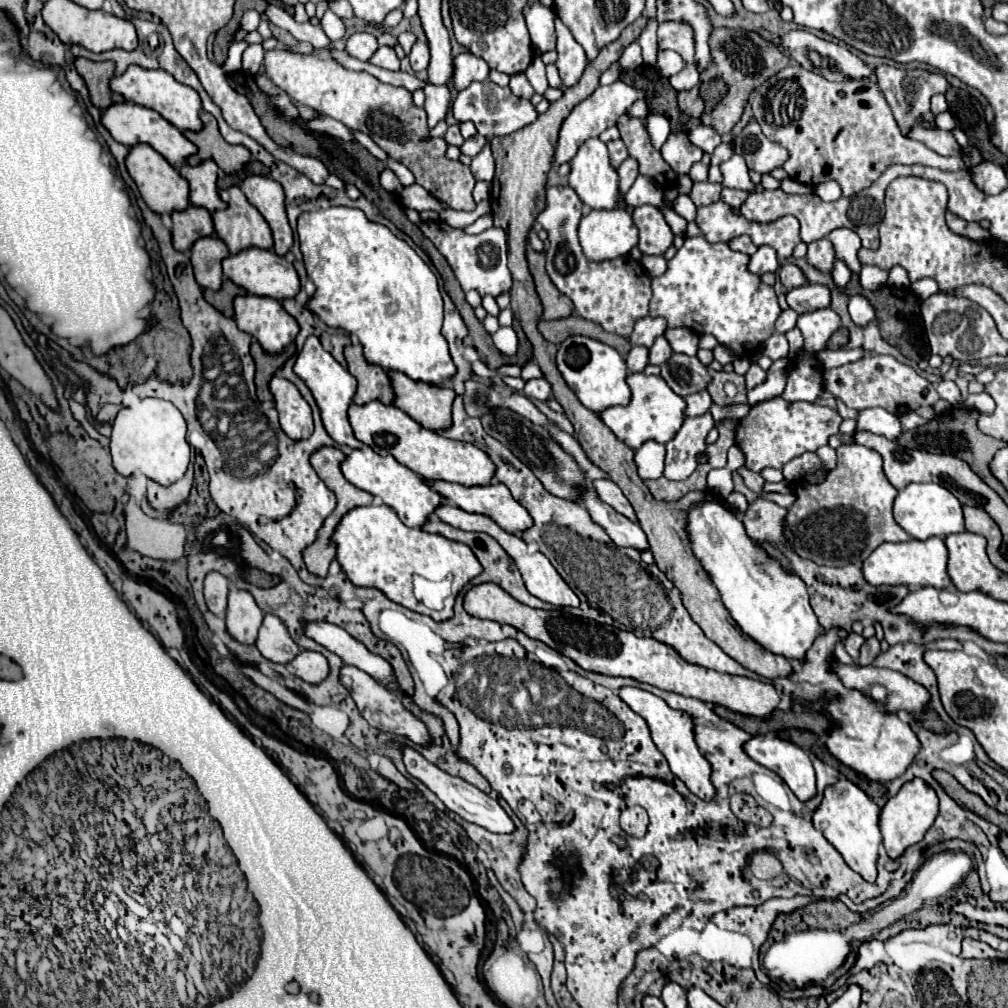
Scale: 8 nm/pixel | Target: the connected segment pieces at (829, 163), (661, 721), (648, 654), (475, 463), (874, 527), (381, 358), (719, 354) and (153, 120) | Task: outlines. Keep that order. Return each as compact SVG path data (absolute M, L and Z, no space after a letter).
M788 65L756 89L752 111L764 135L788 149L790 157L782 169L792 179L810 187L836 181L844 197L870 187L896 163L926 165L942 171L960 171L966 167L960 155L942 157L924 143L904 137L888 103L880 95L876 79L834 83L800 65Z
M622 687L618 689L618 697L634 711L638 713L650 727L650 735L652 735L652 741L656 743L658 751L666 757L672 773L676 777L680 777L686 787L698 795L700 799L712 799L714 797L714 787L710 783L710 765L708 761L704 759L704 755L700 753L700 749L696 747L696 741L694 741L694 733L692 733L692 719L690 715L686 715L684 711L676 711L676 709L670 709L660 697L656 697L654 693L650 691L644 691L644 689L638 689L638 687Z
M480 583L472 587L464 595L464 609L472 617L490 619L490 621L516 627L518 631L526 633L530 639L542 641L548 647L570 657L578 667L586 671L612 675L612 677L632 677L636 681L650 683L654 687L660 687L672 693L696 697L700 701L716 703L732 711L754 715L754 717L768 717L780 703L780 697L770 681L760 681L760 679L750 679L750 677L740 677L740 675L730 675L730 673L718 673L714 669L688 663L668 643L662 643L652 637L636 637L632 631L620 631L612 625L598 625L590 619L580 619L562 609L550 609L550 611L532 609L516 601L514 597L510 597L496 583Z
M370 401L366 405L352 403L348 409L348 419L358 441L366 443L376 453L392 455L398 463L426 479L442 479L460 485L488 485L494 475L492 461L488 461L488 455L484 451L468 443L446 439L436 431L424 429L394 405L384 405L380 401Z
M850 443L838 447L836 457L838 457L836 467L826 471L826 479L822 483L808 483L806 479L794 483L796 501L792 507L788 507L788 513L784 517L784 537L788 549L792 549L798 557L810 559L818 565L828 565L828 567L844 567L848 563L862 565L862 561L878 545L886 541L908 541L910 535L892 517L892 501L898 491L886 479L882 471L880 455L868 447Z
M328 207L328 209L314 211L314 213L302 213L298 217L298 237L300 237L300 249L302 249L302 255L304 255L304 267L306 267L308 279L316 285L314 295L306 303L306 309L310 313L318 315L328 327L338 327L338 329L344 329L344 331L356 335L360 339L360 343L364 345L364 357L368 361L376 363L376 365L382 365L384 371L402 371L410 379L426 381L426 383L434 383L434 385L448 383L448 379L456 373L456 367L454 367L452 357L448 353L448 343L440 333L440 327L442 327L442 297L440 297L440 291L438 291L438 279L406 241L394 237L388 227L378 225L378 223L370 223L360 209L350 209L350 207Z
M716 345L714 347L714 359L720 363L720 365L726 365L726 363L732 363L732 359L734 359L734 353L730 351L730 349L726 349L726 347L722 347L722 345Z
M130 101L114 103L102 111L100 121L118 143L122 143L126 147L132 147L136 143L148 143L152 149L156 149L172 165L184 161L188 155L196 153L196 147L182 135L182 131L178 131L172 123L168 123L166 119L162 119L156 111L152 111L148 107L142 107L142 105L136 105Z

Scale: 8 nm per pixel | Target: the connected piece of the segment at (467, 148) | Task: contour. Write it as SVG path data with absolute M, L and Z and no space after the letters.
M474 135L474 137L470 137L470 139L464 141L464 145L460 147L460 151L462 151L464 155L468 155L468 157L476 157L484 147L486 147L486 137Z

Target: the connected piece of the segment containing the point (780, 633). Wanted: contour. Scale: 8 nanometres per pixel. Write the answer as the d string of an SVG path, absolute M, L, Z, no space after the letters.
M704 503L688 513L688 537L694 555L710 573L726 609L740 629L768 651L802 661L816 635L824 633L824 629L818 625L800 577L768 559L764 549L746 535L740 517L720 503Z

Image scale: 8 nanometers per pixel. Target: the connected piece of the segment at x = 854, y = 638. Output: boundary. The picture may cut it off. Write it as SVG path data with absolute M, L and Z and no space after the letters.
M850 633L848 637L846 637L846 641L844 641L844 647L846 647L846 651L848 651L848 655L852 657L852 659L858 659L858 655L860 655L860 647L864 645L864 637L862 635L856 635L856 633Z

